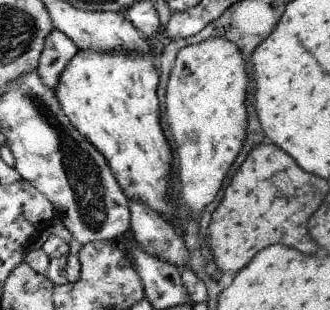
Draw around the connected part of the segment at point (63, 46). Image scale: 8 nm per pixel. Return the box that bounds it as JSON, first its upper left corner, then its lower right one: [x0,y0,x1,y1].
[36,30,79,92]

